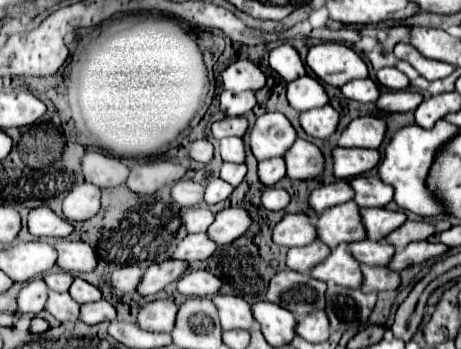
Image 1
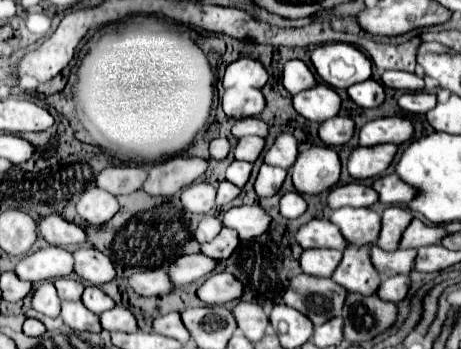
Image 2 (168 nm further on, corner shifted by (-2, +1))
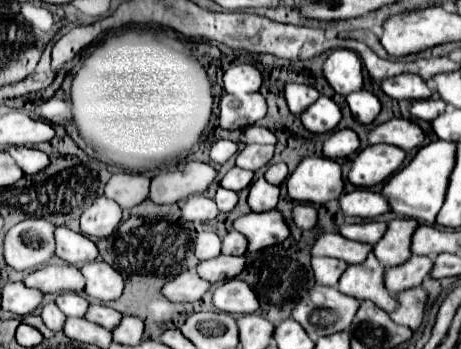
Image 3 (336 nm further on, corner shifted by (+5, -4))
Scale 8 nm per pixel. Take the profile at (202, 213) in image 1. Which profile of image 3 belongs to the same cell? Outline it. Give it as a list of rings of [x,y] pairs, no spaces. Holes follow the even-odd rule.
[[[201,232],[195,240],[195,256],[199,260],[211,260],[221,254],[221,238],[213,232]]]

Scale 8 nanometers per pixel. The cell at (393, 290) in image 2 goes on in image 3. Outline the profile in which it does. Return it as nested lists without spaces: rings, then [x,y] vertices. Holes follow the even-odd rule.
[[[417,286],[413,290],[405,290],[399,294],[399,306],[397,310],[391,314],[391,318],[395,320],[395,324],[407,326],[413,332],[421,326],[423,322],[423,314],[425,314],[425,306],[427,306],[427,290]]]

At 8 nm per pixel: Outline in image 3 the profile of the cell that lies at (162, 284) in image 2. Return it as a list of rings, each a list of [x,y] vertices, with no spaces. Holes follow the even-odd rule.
[[[181,266],[177,270],[177,276],[163,286],[163,294],[171,302],[197,302],[209,288],[211,288],[211,284],[207,280],[201,280],[201,276],[197,276],[197,272]]]

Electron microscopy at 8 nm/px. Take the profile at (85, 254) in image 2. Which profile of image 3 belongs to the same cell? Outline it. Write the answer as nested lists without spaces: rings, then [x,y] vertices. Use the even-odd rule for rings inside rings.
[[[93,260],[89,264],[83,264],[81,272],[87,280],[85,286],[87,296],[101,302],[111,302],[123,294],[123,286],[125,286],[123,276],[117,270],[113,270],[107,262]]]

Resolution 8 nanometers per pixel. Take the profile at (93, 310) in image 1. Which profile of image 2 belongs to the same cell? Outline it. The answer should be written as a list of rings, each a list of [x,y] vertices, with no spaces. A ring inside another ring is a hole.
[[[114,307],[104,311],[104,315],[98,315],[102,329],[106,331],[136,331],[136,319],[134,315],[124,307]]]

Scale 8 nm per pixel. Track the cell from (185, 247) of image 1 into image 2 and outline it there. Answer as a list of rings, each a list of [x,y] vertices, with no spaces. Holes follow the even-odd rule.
[[[222,229],[212,241],[202,243],[200,245],[200,253],[212,257],[212,259],[228,259],[232,255],[232,251],[238,247],[238,235],[234,229]]]

